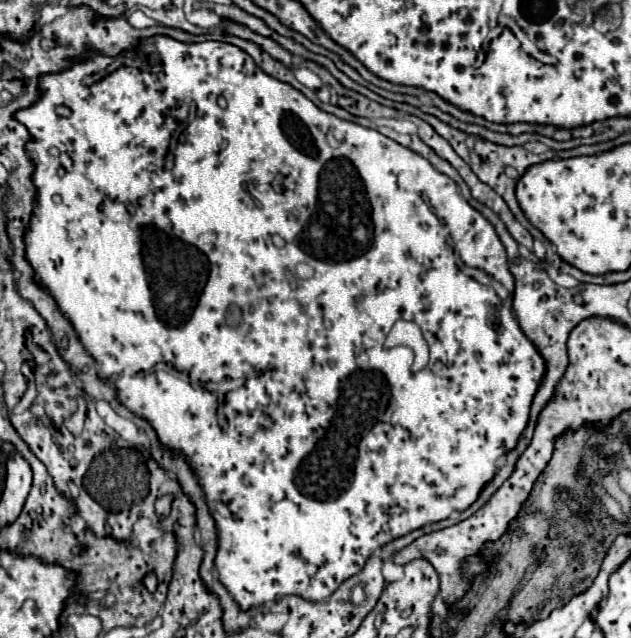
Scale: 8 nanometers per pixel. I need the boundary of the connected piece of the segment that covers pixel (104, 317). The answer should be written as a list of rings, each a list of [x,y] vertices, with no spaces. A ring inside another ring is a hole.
[[[152,37],[142,41],[142,51],[150,51],[150,63],[156,63],[160,57],[164,73],[150,75],[128,65],[118,67],[118,59],[88,51],[82,63],[72,65],[68,71],[40,77],[42,99],[16,113],[16,119],[26,125],[34,139],[28,145],[28,151],[36,165],[34,185],[38,189],[30,227],[26,231],[26,257],[34,267],[36,281],[54,295],[60,311],[74,325],[86,351],[98,361],[98,375],[114,377],[112,383],[118,389],[120,403],[148,419],[156,429],[160,443],[180,451],[196,471],[218,527],[220,545],[214,561],[216,571],[224,587],[238,601],[240,609],[246,611],[248,607],[278,601],[286,595],[324,601],[348,577],[360,573],[368,557],[388,541],[404,537],[404,533],[428,523],[444,521],[454,511],[466,511],[476,503],[480,491],[498,473],[496,461],[518,445],[518,439],[530,421],[532,397],[536,395],[536,389],[540,389],[540,381],[544,381],[544,359],[536,353],[532,341],[524,337],[512,313],[512,299],[502,301],[492,287],[478,283],[464,271],[464,267],[480,269],[512,293],[512,273],[508,271],[504,245],[500,237],[496,237],[492,223],[470,207],[460,195],[458,185],[444,173],[436,171],[424,157],[378,131],[320,111],[300,91],[266,75],[234,45],[218,41],[186,45],[170,37]],[[52,147],[60,151],[58,157],[50,155]],[[276,175],[284,177],[284,191],[280,193],[272,189]],[[332,215],[342,215],[344,221],[334,221]],[[302,231],[306,235],[298,237]],[[275,234],[286,239],[286,245],[281,249],[276,249],[270,241]],[[398,319],[418,323],[430,345],[430,363],[420,373],[422,383],[416,381],[416,373],[412,371],[412,349],[384,349],[386,333],[390,333]],[[224,379],[244,381],[224,399],[224,413],[228,419],[226,431],[222,431],[218,423],[218,407],[212,409],[216,393],[208,389],[210,383],[220,383]]]

